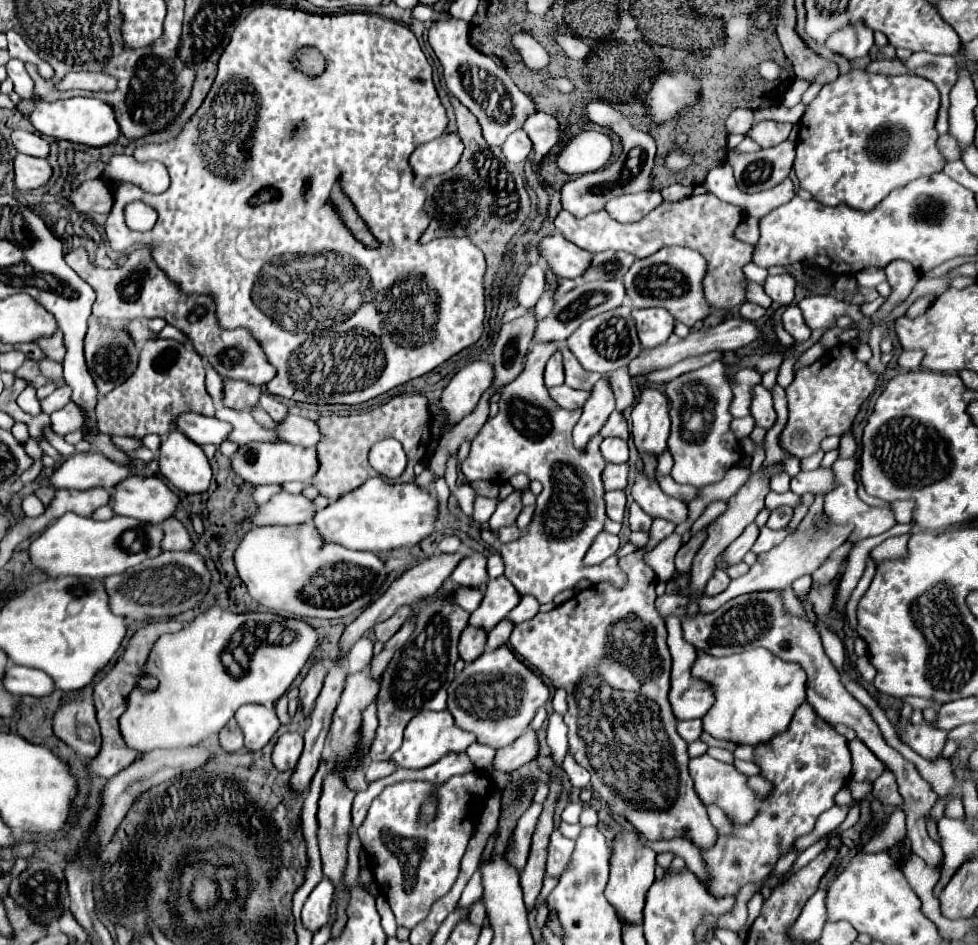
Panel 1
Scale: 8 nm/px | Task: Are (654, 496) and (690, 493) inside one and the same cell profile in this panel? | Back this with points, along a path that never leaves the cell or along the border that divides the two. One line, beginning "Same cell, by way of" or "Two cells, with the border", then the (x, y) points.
Two cells, with the border (655, 480), (658, 480), (660, 487), (668, 495), (687, 504)

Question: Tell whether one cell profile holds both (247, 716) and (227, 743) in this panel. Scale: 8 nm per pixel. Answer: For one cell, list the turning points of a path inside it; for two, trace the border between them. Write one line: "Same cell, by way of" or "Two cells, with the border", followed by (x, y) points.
Two cells, with the border (235, 718), (237, 724), (241, 727), (241, 732), (243, 732), (245, 745), (244, 750)

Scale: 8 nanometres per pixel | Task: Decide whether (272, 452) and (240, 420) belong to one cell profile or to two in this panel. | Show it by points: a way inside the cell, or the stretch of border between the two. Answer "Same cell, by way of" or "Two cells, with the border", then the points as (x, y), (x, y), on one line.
Two cells, with the border (239, 446), (249, 443), (250, 441), (274, 443), (279, 443), (282, 441)

